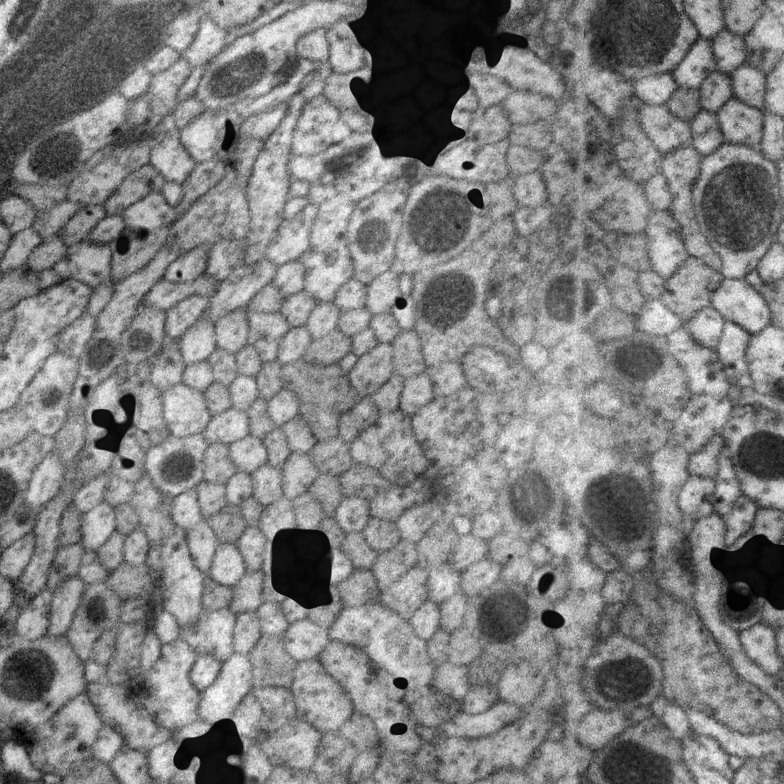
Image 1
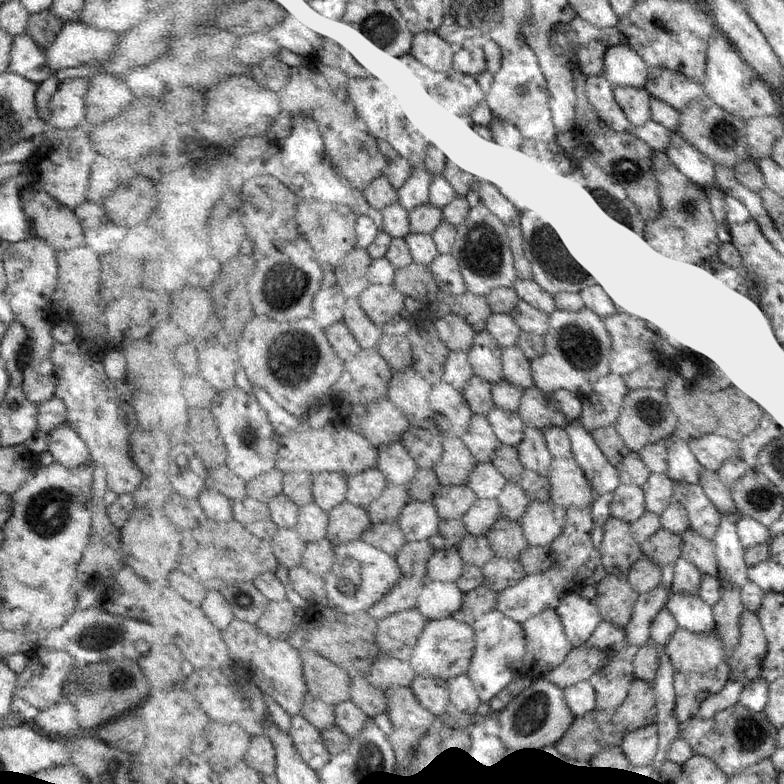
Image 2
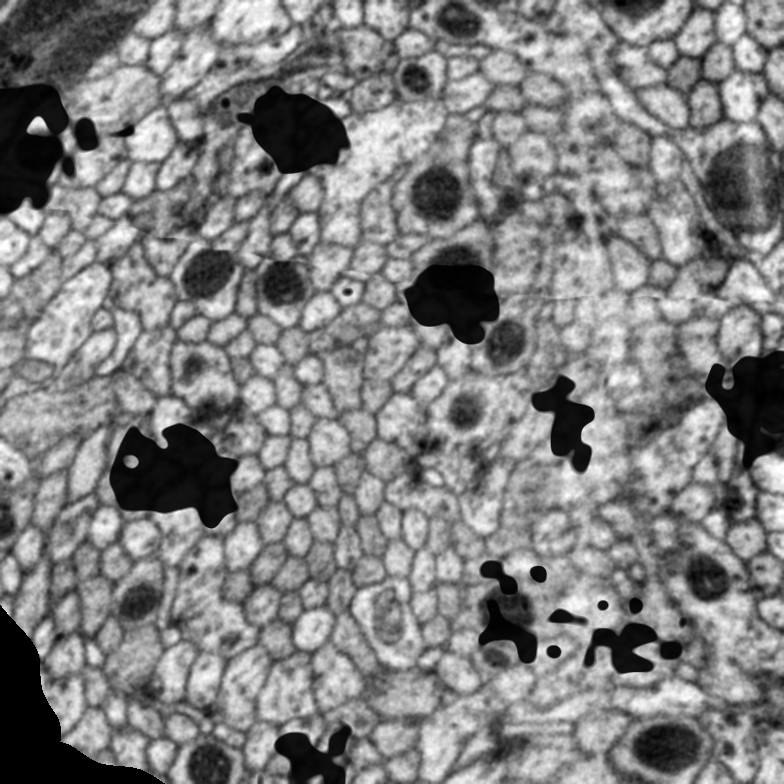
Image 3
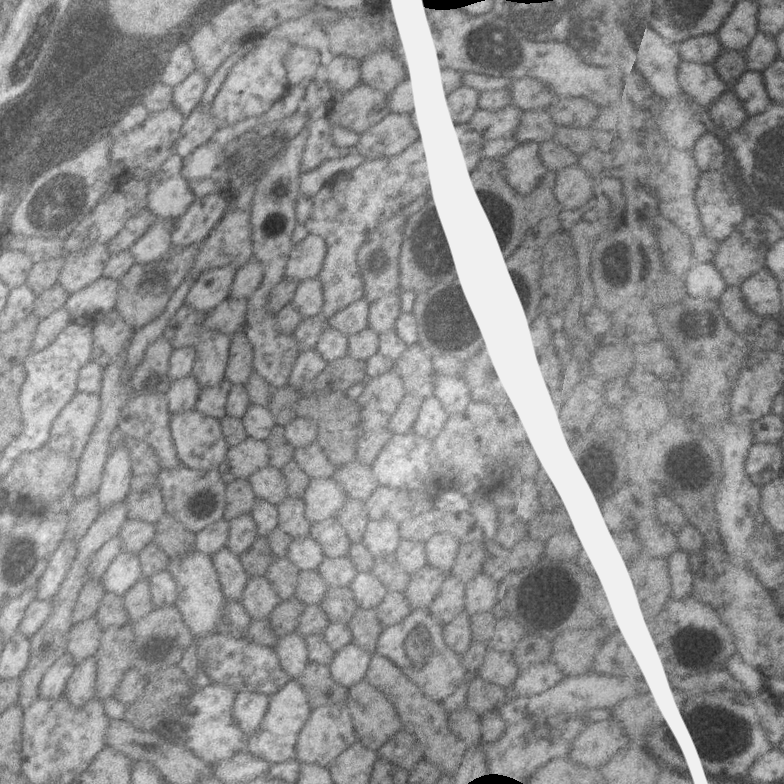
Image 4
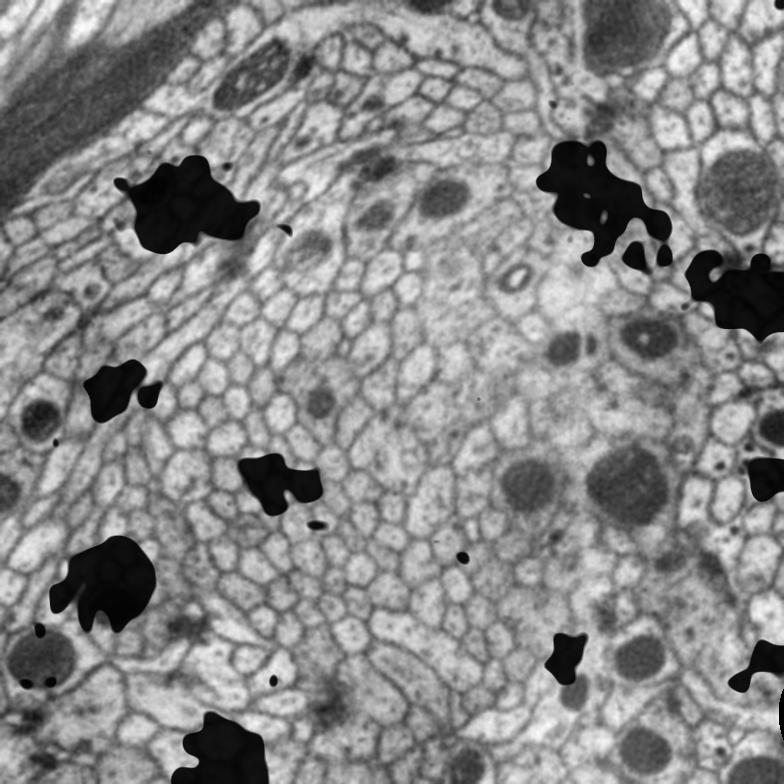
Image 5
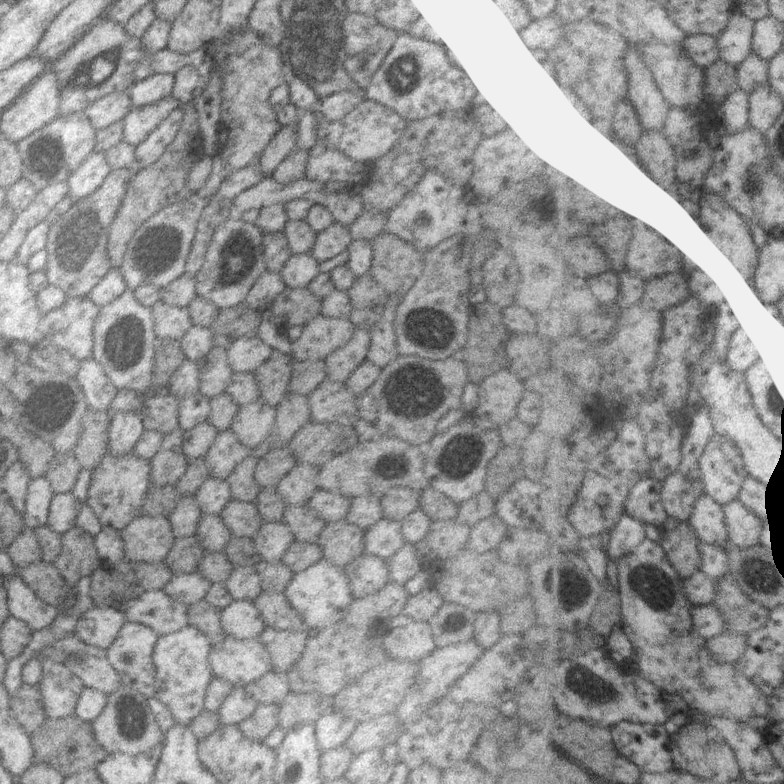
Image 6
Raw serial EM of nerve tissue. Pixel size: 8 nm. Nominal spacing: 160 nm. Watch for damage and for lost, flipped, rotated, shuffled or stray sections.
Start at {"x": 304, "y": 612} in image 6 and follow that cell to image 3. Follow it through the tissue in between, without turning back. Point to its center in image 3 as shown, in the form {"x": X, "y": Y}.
{"x": 384, "y": 614}

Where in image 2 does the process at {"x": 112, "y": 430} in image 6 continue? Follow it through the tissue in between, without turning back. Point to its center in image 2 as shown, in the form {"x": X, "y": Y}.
{"x": 603, "y": 475}

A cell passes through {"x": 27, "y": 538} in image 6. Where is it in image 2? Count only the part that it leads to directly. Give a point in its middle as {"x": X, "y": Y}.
{"x": 663, "y": 546}

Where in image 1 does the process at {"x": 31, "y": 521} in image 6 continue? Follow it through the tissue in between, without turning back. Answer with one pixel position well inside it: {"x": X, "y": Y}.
{"x": 98, "y": 525}

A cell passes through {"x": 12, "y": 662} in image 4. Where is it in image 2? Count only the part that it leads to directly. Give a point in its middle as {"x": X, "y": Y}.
{"x": 773, "y": 579}

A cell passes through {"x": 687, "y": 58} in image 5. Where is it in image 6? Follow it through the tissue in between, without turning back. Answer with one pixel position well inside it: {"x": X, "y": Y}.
{"x": 737, "y": 44}

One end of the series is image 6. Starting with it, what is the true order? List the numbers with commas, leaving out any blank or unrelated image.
6, 2, 3, 4, 1, 5

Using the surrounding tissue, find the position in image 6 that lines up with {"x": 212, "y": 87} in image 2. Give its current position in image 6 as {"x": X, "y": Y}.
{"x": 583, "y": 107}

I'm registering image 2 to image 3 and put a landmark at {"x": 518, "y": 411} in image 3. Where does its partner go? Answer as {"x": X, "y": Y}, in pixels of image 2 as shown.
{"x": 236, "y": 350}

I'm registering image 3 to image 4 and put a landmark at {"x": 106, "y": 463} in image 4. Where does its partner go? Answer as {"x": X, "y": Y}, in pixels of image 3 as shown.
{"x": 104, "y": 409}

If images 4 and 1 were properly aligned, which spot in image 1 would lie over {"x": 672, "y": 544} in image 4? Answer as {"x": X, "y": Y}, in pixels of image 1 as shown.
{"x": 599, "y": 579}

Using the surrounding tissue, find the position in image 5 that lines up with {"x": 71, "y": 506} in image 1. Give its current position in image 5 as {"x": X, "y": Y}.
{"x": 74, "y": 513}

